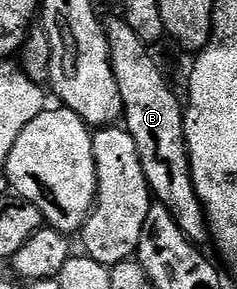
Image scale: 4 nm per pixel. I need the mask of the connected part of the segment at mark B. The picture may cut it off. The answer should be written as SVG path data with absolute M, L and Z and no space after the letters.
M121 17L106 20L105 30L107 32L107 44L109 45L109 53L111 54L111 68L113 69L113 77L117 81L117 89L121 93L121 101L123 102L122 122L125 124L127 131L133 137L133 141L137 145L137 153L141 157L141 169L145 169L145 177L148 185L151 186L152 196L160 203L165 205L165 209L169 209L169 213L173 213L173 221L177 221L177 229L181 229L181 233L185 233L187 240L196 245L206 244L209 239L209 228L207 225L207 216L203 213L203 202L197 197L197 189L193 185L193 177L191 176L191 158L187 156L187 138L185 137L185 125L183 124L184 104L179 103L177 96L171 92L171 87L167 84L167 79L163 76L163 71L159 68L159 63L155 59L151 59L148 44L141 41L141 37L137 37L137 33L133 33L133 29L129 29L129 25Z

